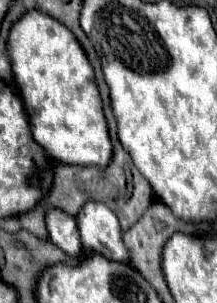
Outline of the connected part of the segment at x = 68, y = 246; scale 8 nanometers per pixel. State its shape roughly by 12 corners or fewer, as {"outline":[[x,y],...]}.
{"outline":[[59,208],[45,214],[51,242],[65,254],[81,252],[77,222]]}

